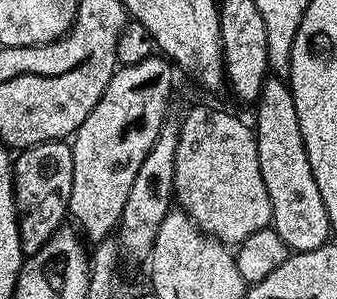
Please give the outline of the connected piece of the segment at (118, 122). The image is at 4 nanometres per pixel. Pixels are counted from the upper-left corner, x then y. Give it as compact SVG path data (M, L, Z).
M161 55L144 59L144 63L132 63L115 68L108 87L104 87L104 95L100 95L88 119L84 119L84 123L80 123L80 127L72 135L72 199L69 216L72 221L74 217L73 224L87 242L107 240L119 228L124 203L128 203L128 195L132 192L132 179L136 179L136 171L140 171L144 155L152 151L152 143L156 143L156 135L160 135L160 127L171 108L173 72L175 73L175 70L171 62Z

